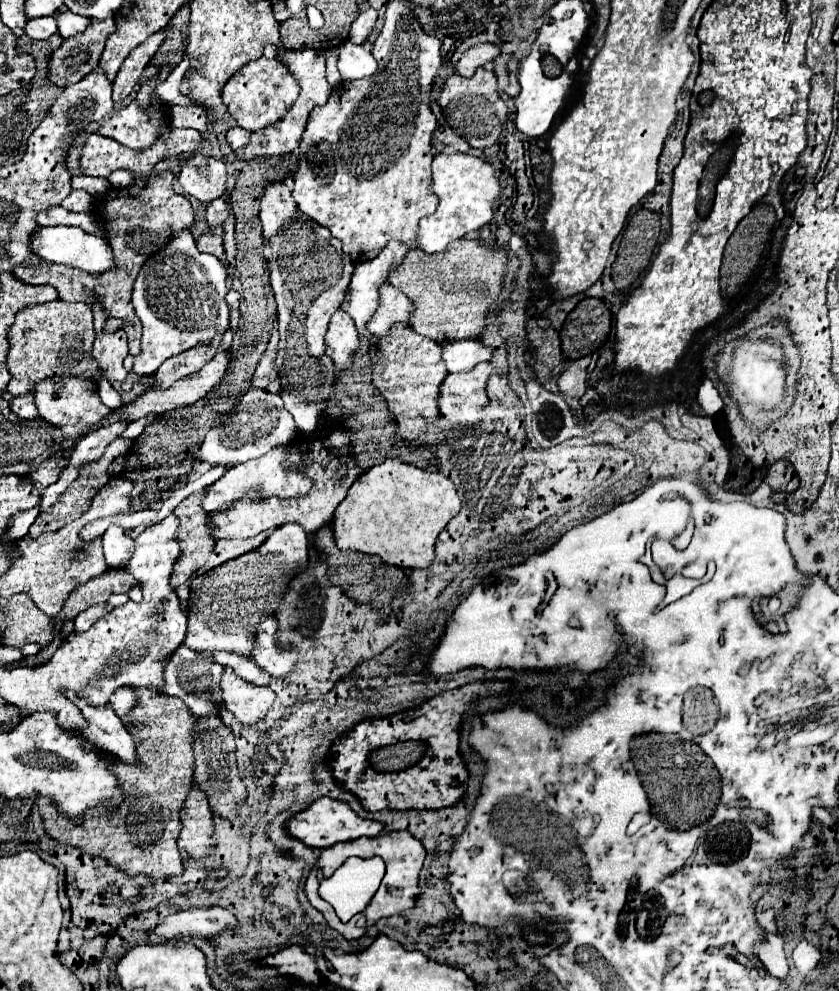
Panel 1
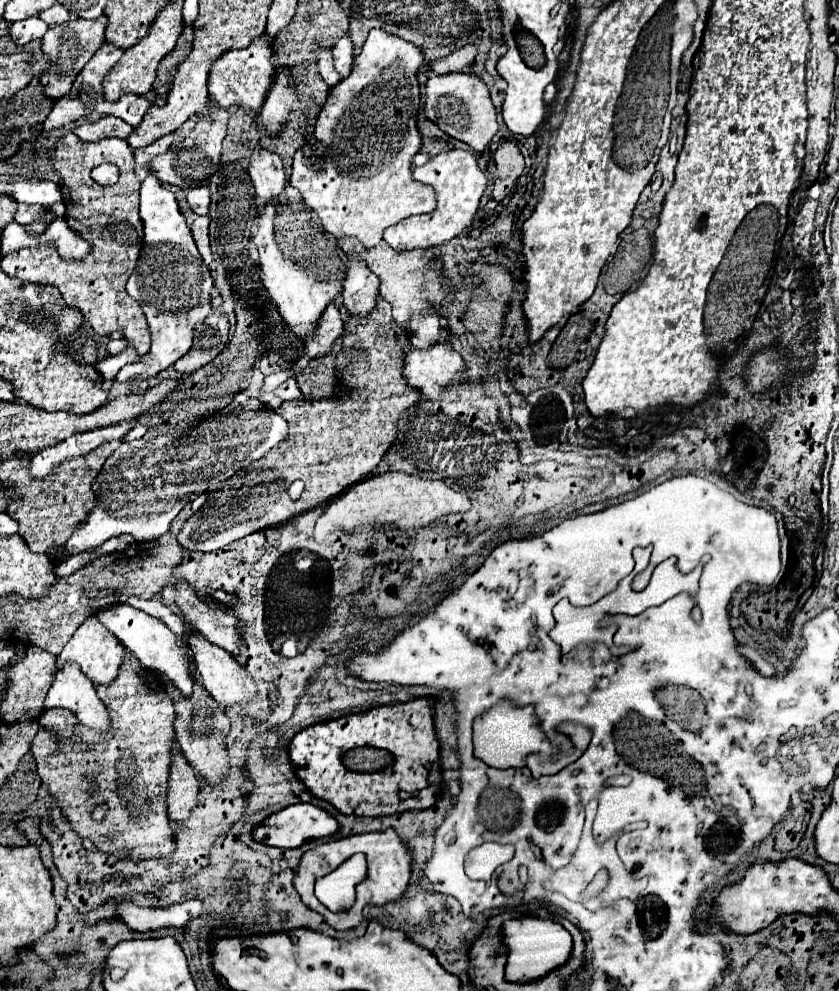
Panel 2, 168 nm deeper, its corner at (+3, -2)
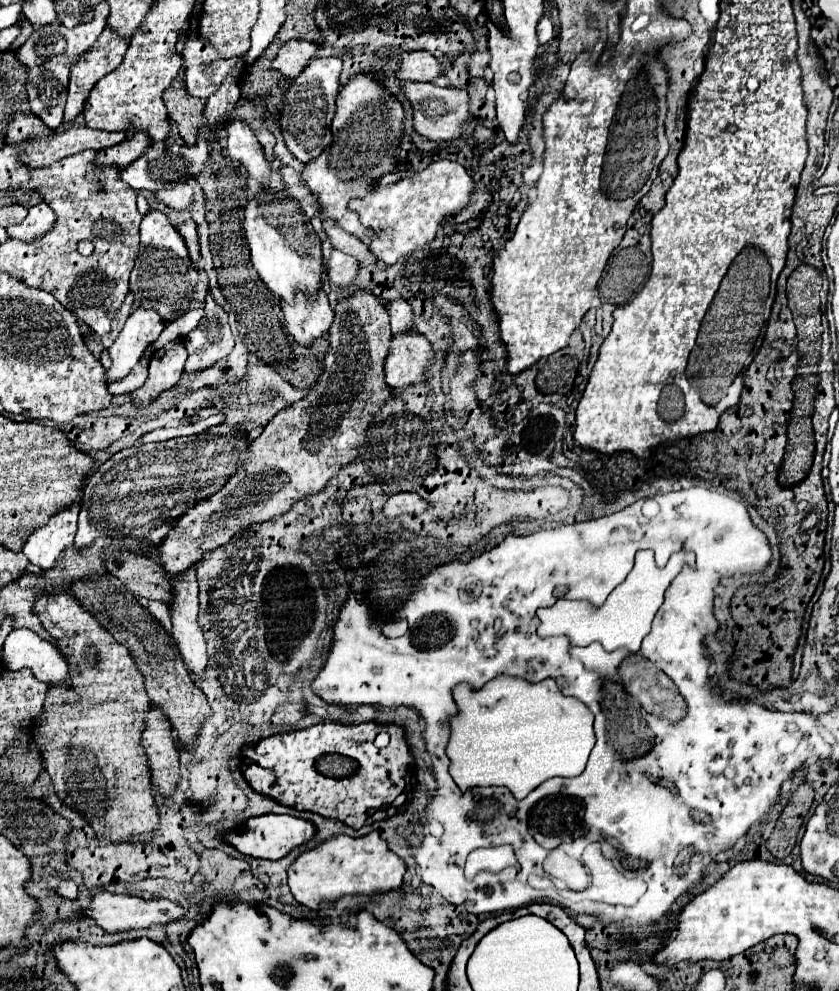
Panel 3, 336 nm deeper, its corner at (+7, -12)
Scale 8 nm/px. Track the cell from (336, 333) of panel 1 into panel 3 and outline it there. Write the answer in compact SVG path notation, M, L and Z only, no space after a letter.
M319 292L317 302L307 302L303 296L297 296L295 304L283 304L283 314L287 330L303 346L311 346L317 338L323 338L333 324L333 310L325 292Z

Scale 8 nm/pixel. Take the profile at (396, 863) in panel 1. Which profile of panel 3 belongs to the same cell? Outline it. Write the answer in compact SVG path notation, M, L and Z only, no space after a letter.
M373 830L367 836L335 836L313 850L303 852L287 870L289 888L297 902L309 910L319 910L321 904L335 904L343 896L385 894L401 888L405 874L403 860L389 850L387 842Z

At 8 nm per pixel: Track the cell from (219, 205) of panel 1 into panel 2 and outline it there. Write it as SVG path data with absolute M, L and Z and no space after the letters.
M197 186L197 188L183 188L185 200L189 208L195 214L209 214L209 188L207 186Z

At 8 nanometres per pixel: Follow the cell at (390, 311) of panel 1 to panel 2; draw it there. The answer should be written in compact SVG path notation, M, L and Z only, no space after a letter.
M349 256L341 296L349 314L367 316L369 310L373 310L373 304L379 296L379 278L361 258Z

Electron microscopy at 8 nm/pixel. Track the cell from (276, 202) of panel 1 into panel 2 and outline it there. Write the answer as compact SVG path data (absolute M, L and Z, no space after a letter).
M255 148L251 152L251 164L249 164L249 176L255 184L257 200L265 202L269 198L275 198L285 188L285 172L283 162L275 152L269 152L265 148Z

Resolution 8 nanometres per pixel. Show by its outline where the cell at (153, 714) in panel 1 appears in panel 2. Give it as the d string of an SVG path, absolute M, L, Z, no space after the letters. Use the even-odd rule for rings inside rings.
M125 650L125 660L123 660L121 670L119 670L117 678L113 680L113 684L109 684L109 686L97 686L97 696L101 698L101 702L105 704L105 708L107 708L107 712L109 712L109 730L107 730L105 734L95 732L95 730L91 730L91 728L87 728L87 726L83 726L83 724L77 724L75 714L69 712L69 710L65 710L65 708L51 708L51 710L45 710L45 712L41 714L41 718L39 718L39 732L37 732L37 736L33 738L33 744L31 744L31 752L33 752L35 760L37 760L37 772L39 772L39 776L41 776L41 782L47 784L51 796L57 798L57 802L59 802L59 806L61 806L65 818L67 818L67 822L69 822L69 816L71 816L71 822L73 822L73 816L77 816L75 830L77 830L81 836L93 840L95 846L101 848L103 852L115 854L115 856L119 856L119 858L131 856L131 858L135 858L137 862L141 862L141 860L157 860L157 858L159 858L159 860L163 860L163 858L167 860L167 858L173 854L173 848L175 848L175 838L173 838L173 830L171 830L171 826L169 826L167 802L165 802L165 800L167 800L167 776L169 776L169 764L171 764L171 748L175 746L175 730L173 730L175 708L173 708L173 702L171 702L169 694L167 694L165 690L161 690L161 684L157 682L157 678L155 678L147 668L143 668L141 662L139 662L129 650ZM97 804L105 804L105 806L107 806L107 814L105 814L105 818L103 818L101 822L95 822L95 820L91 818L91 812L93 812L93 808L95 808Z

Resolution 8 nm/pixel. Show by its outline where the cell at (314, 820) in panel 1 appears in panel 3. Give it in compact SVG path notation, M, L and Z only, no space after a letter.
M265 814L257 818L249 818L247 824L239 832L227 834L227 842L233 844L241 854L253 856L253 858L267 858L267 860L279 860L285 854L289 854L293 848L299 848L301 844L309 842L315 836L315 826L309 820L301 820L295 816L279 816L279 814Z

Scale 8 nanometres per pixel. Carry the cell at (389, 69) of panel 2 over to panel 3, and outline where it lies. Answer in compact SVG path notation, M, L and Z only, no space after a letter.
M361 72L341 88L331 124L331 146L323 148L323 154L303 164L301 170L301 184L317 198L321 218L333 220L341 230L365 244L373 238L373 230L361 226L357 212L349 210L349 202L375 190L377 178L395 170L395 164L385 164L385 148L397 148L401 144L405 120L403 104L381 84L381 74Z

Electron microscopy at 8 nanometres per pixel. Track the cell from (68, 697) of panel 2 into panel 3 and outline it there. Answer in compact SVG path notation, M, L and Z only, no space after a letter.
M29 628L15 630L5 640L5 664L9 670L29 666L37 680L63 684L69 678L69 664L57 646L41 640Z

